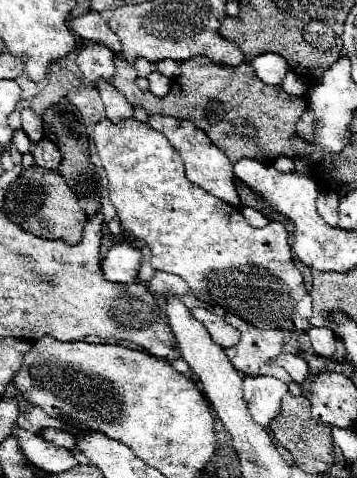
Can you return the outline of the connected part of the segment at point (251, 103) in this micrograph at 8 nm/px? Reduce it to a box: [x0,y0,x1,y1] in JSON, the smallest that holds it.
[112,57,306,165]

